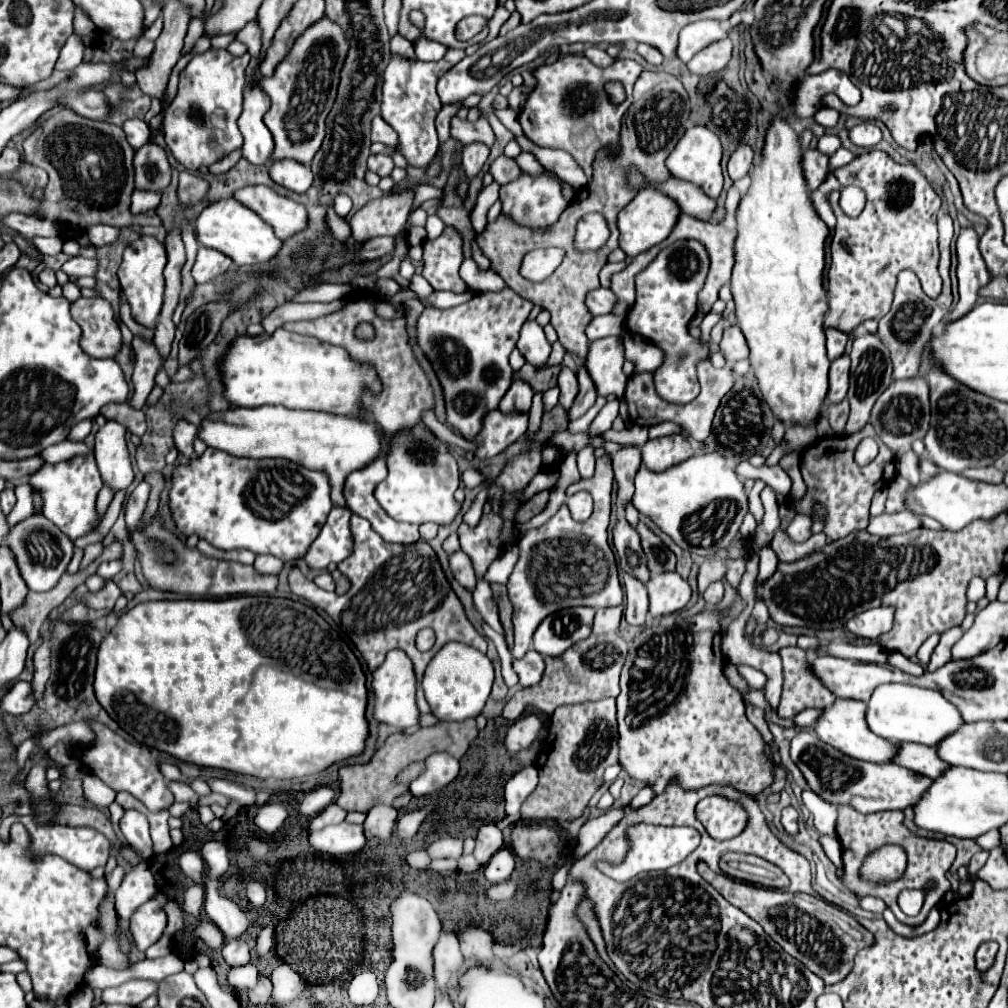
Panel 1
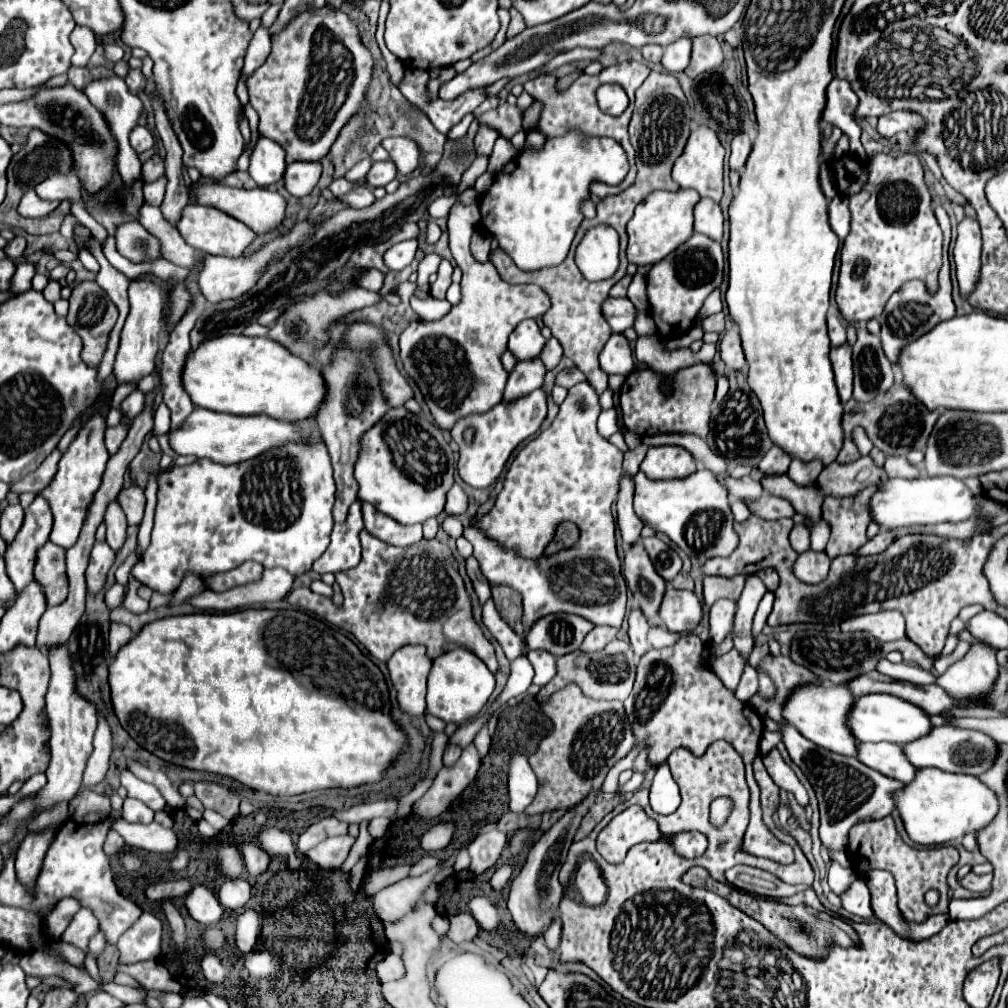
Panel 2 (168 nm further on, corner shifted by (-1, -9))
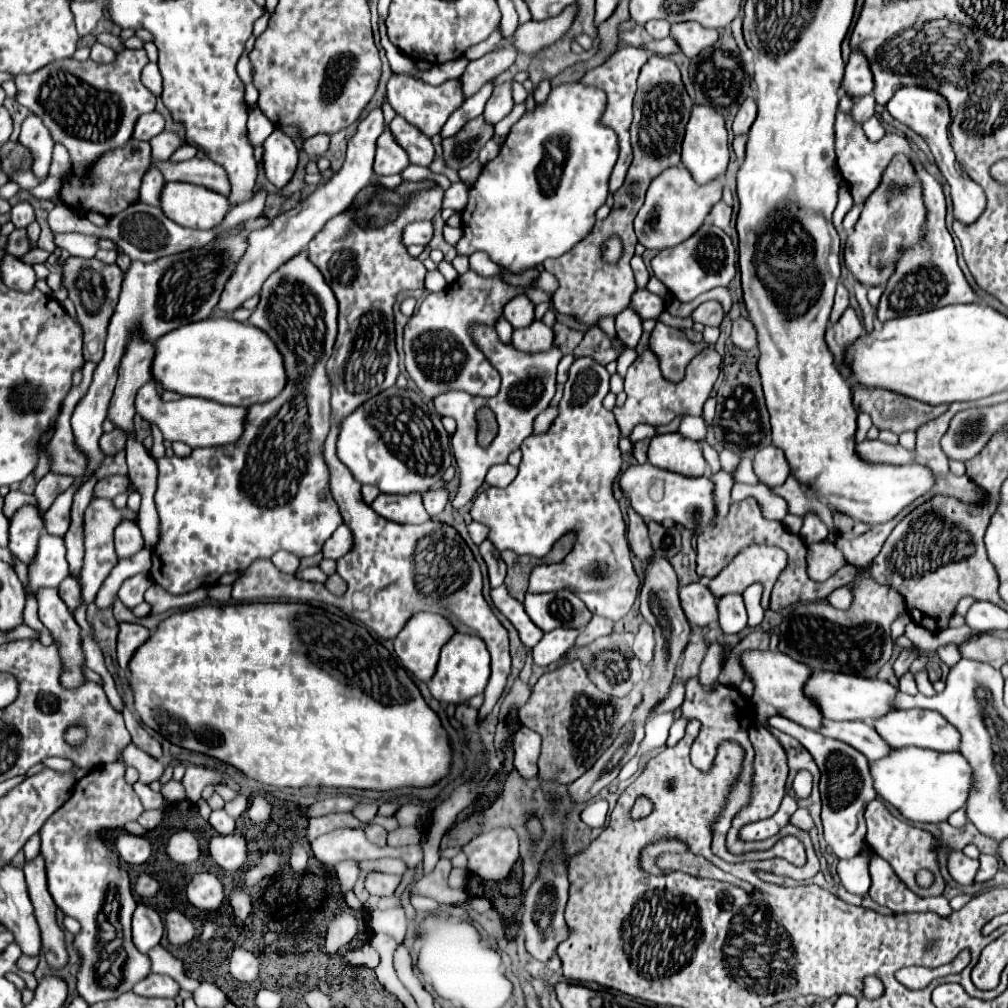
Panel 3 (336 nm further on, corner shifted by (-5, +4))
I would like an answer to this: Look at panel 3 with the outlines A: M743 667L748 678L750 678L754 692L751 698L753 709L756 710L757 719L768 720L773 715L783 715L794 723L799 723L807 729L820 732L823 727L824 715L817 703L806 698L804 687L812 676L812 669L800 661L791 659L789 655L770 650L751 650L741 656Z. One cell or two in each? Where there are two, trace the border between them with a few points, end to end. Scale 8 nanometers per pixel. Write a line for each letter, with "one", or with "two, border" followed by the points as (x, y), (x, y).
A: one

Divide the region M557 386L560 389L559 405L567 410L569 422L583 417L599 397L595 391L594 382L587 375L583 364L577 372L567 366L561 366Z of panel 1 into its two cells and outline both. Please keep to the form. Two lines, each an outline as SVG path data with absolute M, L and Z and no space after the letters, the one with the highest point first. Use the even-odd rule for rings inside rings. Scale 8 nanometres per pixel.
M582 364L577 371L578 394L567 410L567 420L574 421L583 415L594 405L596 398L599 397L595 391L595 385L592 378L587 375L587 370Z
M561 366L561 371L557 378L557 386L560 389L559 405L569 410L578 394L577 372L567 366Z

